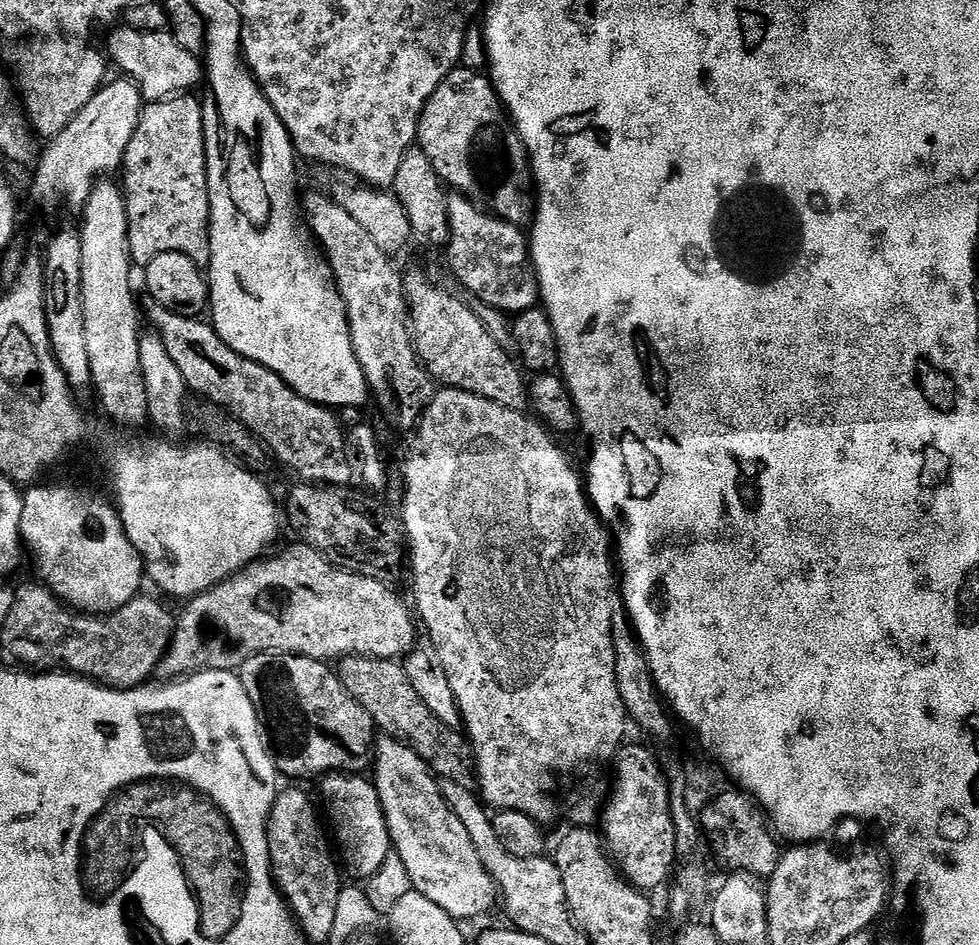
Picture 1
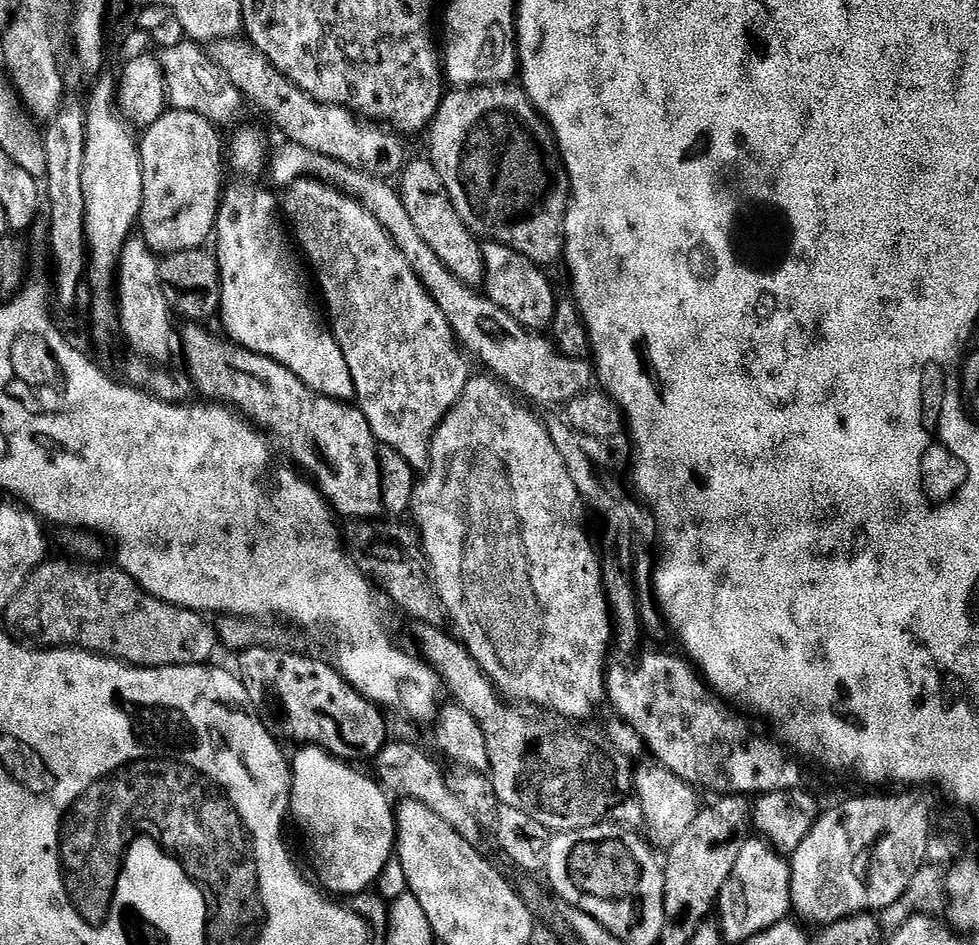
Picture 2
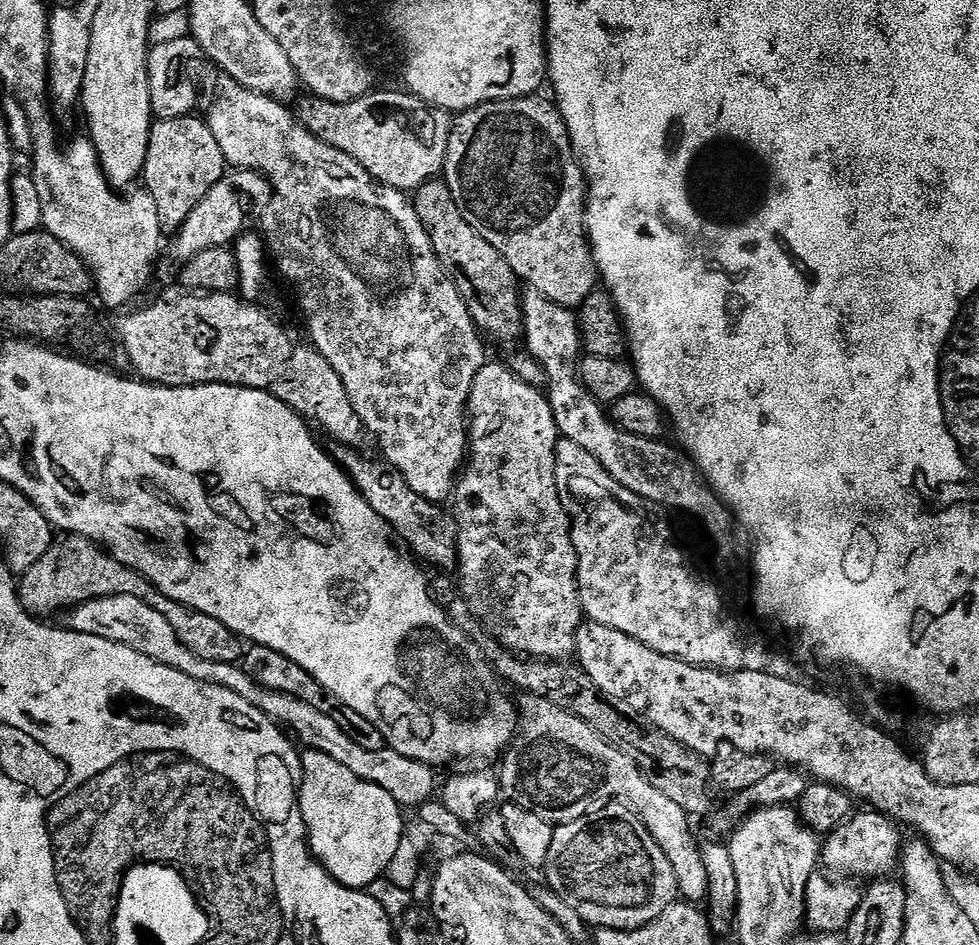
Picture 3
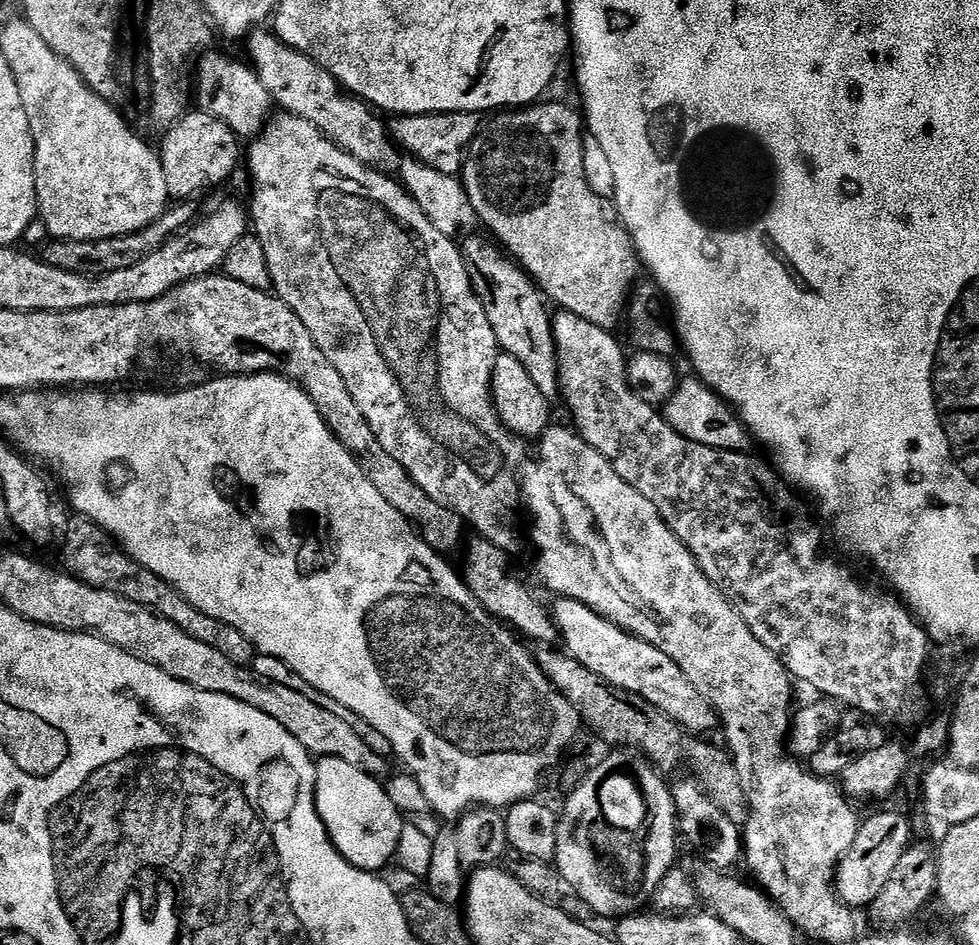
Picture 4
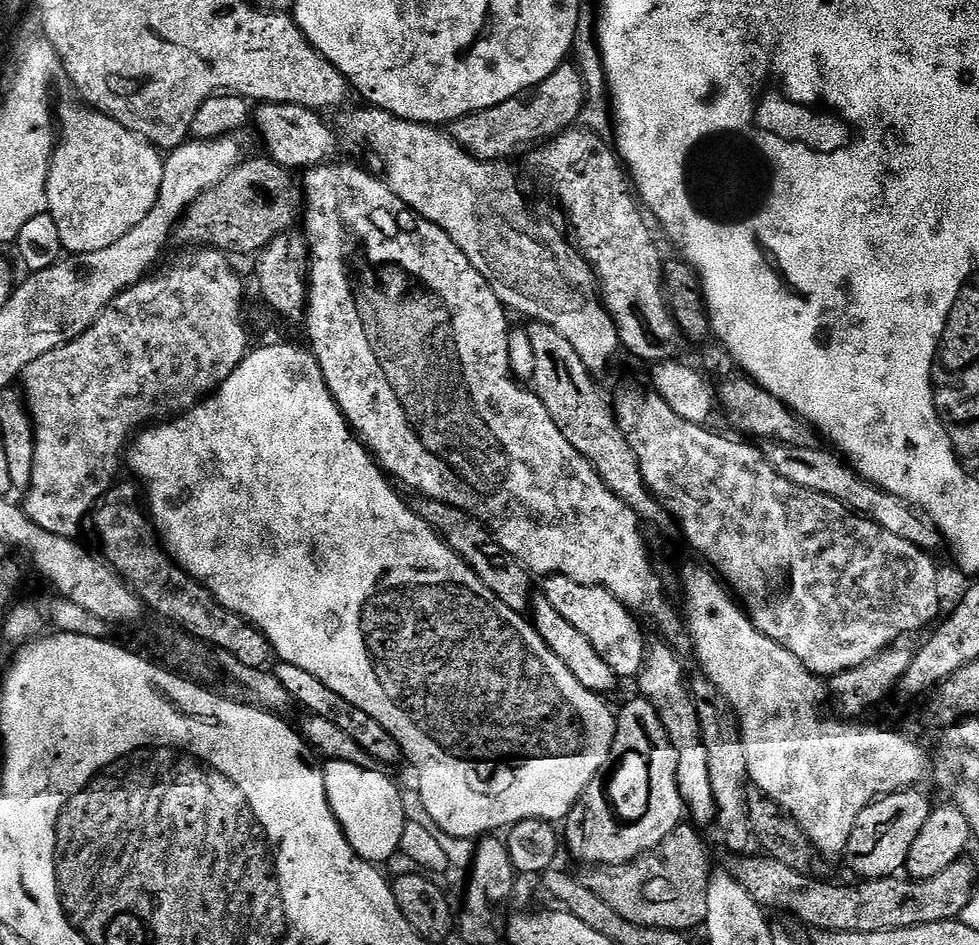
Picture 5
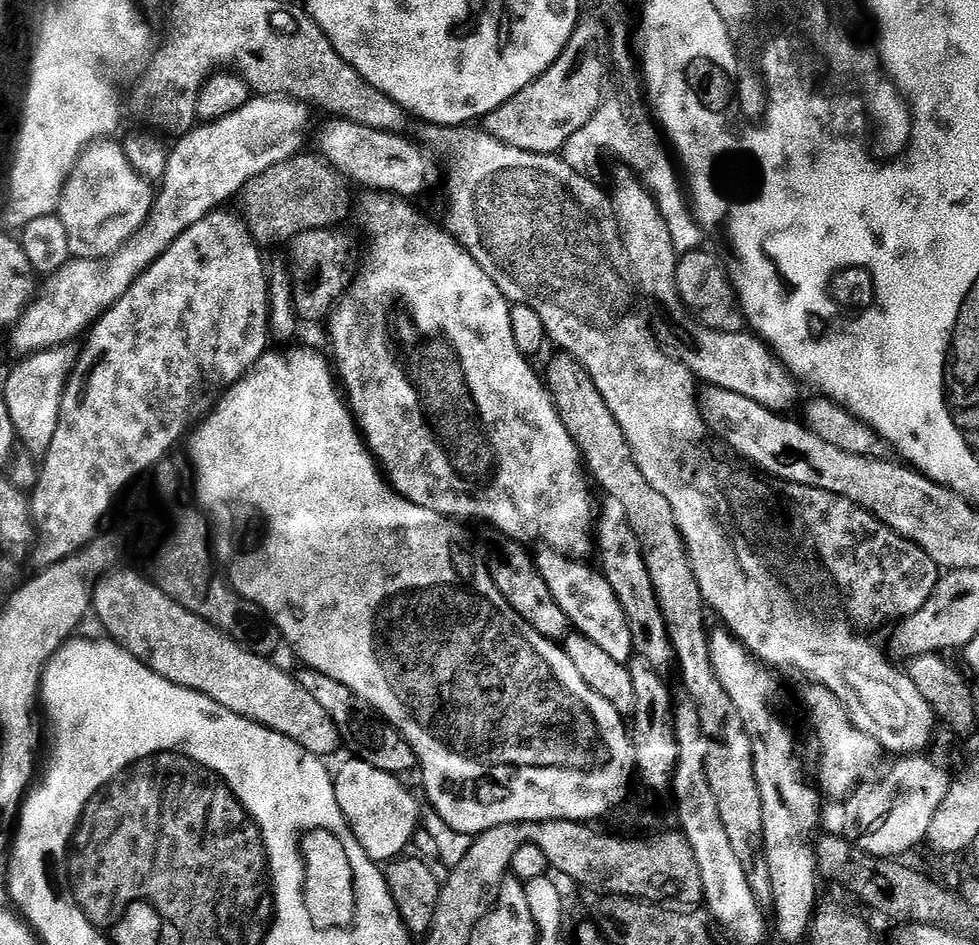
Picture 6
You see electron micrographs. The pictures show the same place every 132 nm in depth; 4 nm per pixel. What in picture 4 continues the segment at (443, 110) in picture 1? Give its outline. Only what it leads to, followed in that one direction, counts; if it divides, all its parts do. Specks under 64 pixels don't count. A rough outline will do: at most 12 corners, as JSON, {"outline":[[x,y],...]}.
{"outline":[[582,116],[483,121],[464,193],[557,309],[621,323],[638,257]]}

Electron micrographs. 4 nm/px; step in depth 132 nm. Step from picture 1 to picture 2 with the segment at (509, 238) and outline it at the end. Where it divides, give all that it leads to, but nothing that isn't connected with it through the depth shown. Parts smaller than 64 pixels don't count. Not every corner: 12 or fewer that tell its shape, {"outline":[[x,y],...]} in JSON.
{"outline":[[482,248],[482,291],[531,332],[551,329],[558,293],[541,265]]}

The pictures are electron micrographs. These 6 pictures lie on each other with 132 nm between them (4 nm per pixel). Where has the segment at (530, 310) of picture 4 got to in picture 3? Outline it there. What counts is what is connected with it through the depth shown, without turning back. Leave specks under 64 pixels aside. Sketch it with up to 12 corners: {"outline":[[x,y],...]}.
{"outline":[[443,179],[417,188],[418,218],[476,327],[524,334],[522,286],[462,218]]}

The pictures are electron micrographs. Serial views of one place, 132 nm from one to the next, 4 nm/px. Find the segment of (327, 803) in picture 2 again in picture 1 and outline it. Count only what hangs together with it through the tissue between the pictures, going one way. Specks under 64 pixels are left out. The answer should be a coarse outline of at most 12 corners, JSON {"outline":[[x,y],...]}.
{"outline":[[319,784],[347,875],[371,880],[394,852],[375,784]]}

